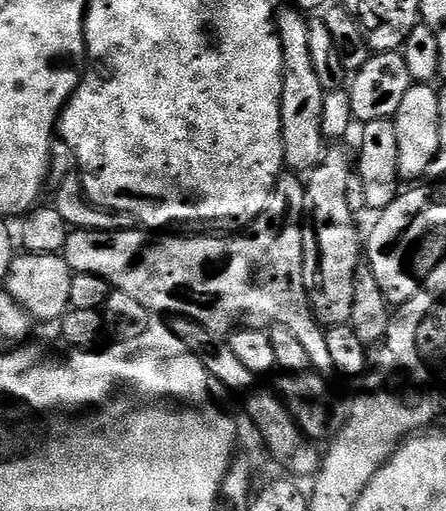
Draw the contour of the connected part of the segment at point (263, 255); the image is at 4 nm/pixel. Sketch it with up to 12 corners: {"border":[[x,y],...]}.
{"border":[[306,182],[233,238],[73,229],[62,251],[153,312],[290,328],[336,370],[304,286]]}

